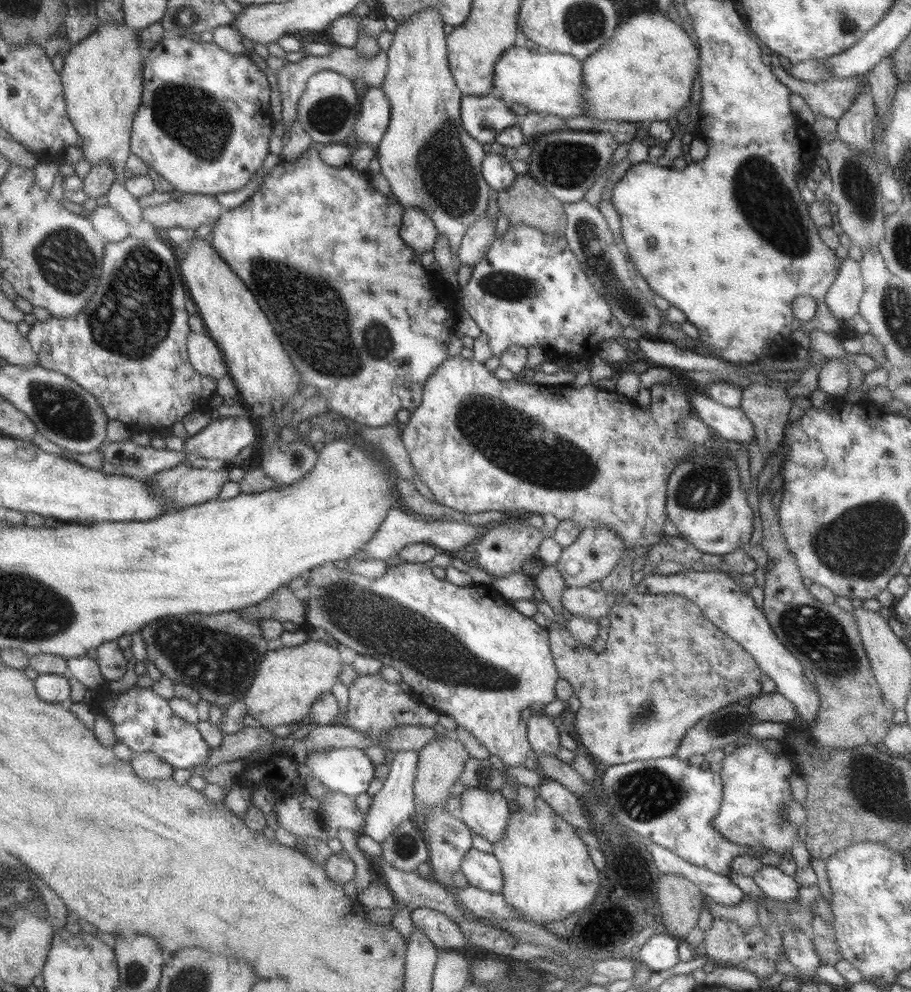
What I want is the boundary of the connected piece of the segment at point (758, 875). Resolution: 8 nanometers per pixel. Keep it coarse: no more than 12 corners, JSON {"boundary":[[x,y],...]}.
{"boundary":[[763,865],[751,876],[766,898],[798,898],[793,876]]}

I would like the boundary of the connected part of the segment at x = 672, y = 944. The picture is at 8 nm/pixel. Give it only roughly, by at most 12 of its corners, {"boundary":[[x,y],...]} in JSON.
{"boundary":[[653,933],[633,961],[651,972],[679,962],[679,942],[667,933]]}

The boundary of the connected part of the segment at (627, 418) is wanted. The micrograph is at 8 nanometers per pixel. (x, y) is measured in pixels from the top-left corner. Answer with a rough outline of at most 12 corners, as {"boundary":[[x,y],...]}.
{"boundary":[[447,357],[400,437],[437,503],[659,542],[675,384]]}

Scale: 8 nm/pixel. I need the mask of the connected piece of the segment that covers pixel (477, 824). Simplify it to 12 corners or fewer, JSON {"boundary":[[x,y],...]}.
{"boundary":[[467,787],[461,822],[495,845],[509,808],[497,790]]}

